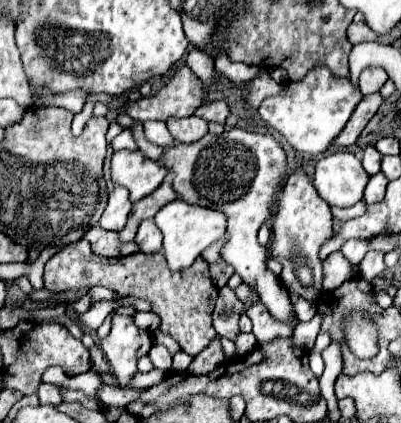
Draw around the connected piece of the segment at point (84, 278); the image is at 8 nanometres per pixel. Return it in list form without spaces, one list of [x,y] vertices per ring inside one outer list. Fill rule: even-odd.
[[[80,239],[72,245],[66,245],[56,255],[52,255],[44,267],[46,289],[80,291],[80,289],[90,289],[92,285],[102,285],[112,289],[118,295],[118,299],[134,295],[138,299],[152,303],[152,313],[160,317],[160,331],[178,341],[180,349],[192,357],[196,357],[216,335],[212,327],[212,313],[218,289],[212,283],[208,273],[208,263],[202,257],[196,259],[194,267],[174,273],[168,269],[162,253],[154,255],[134,253],[130,257],[106,259],[94,255],[90,243],[86,239]]]

